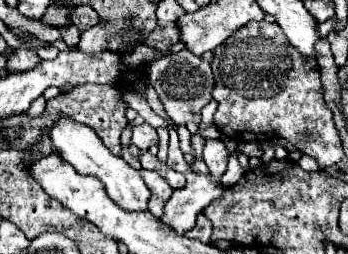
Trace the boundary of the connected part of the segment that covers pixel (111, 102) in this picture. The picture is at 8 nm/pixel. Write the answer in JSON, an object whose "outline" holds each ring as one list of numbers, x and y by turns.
{"outline":[[91,83,91,85,77,85,71,91,63,91,57,97,47,101,47,115,49,117,59,117,59,115,67,115,79,123,85,123,93,129,97,129,97,135,103,139,103,143,115,153,121,155,121,143,119,143,119,135,123,131,123,127,127,125,127,103,121,99,121,93,117,87,111,85,99,85,99,83]]}

